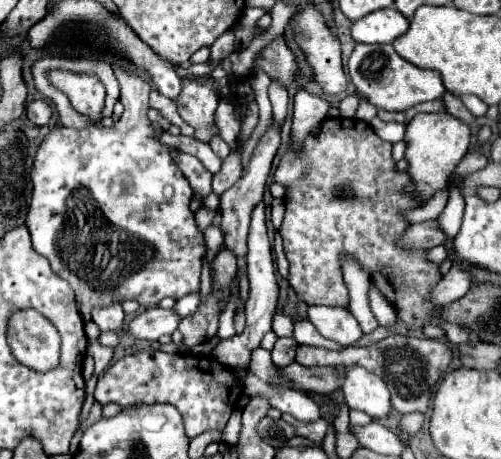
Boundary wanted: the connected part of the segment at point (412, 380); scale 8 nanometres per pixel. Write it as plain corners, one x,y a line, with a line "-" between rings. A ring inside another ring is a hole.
393,336
373,342
369,346
345,348
343,352
333,352
315,346
299,346
295,362
303,366
333,366
333,364
343,364
345,368
361,366
377,374
387,384
393,408
401,414
409,414
409,412
427,412
429,400
443,374
449,370
451,358
453,358
451,348
445,342
431,338
415,338
415,336

